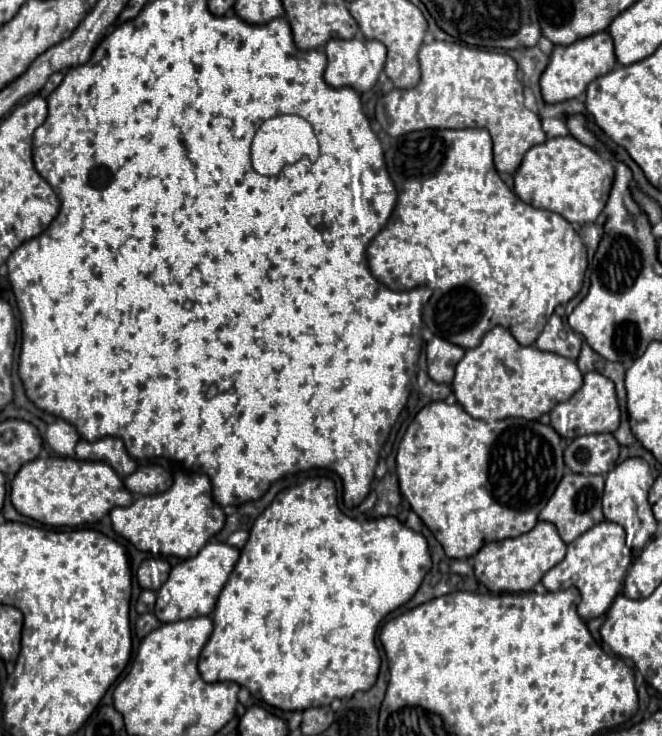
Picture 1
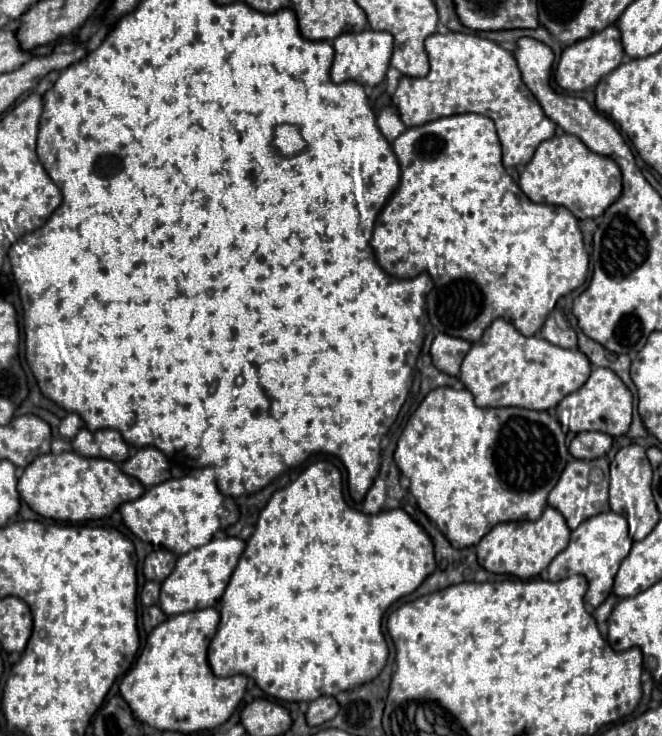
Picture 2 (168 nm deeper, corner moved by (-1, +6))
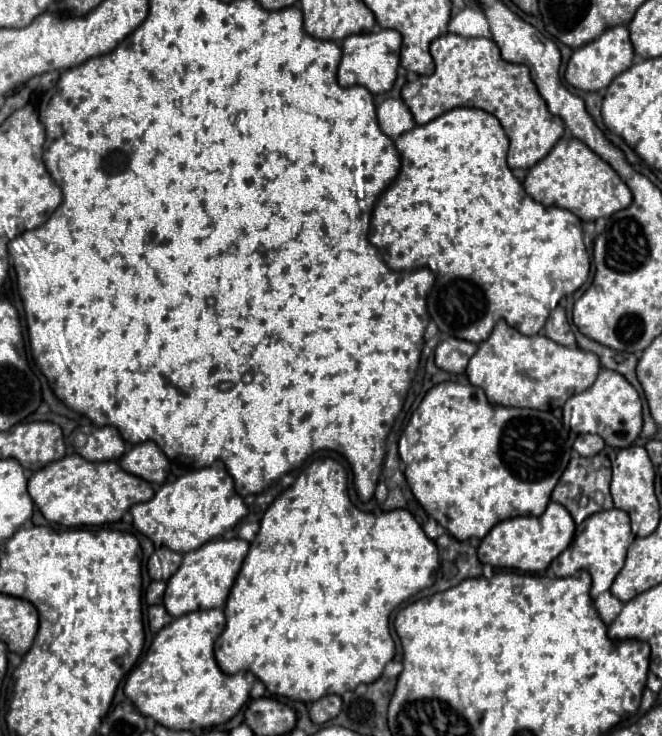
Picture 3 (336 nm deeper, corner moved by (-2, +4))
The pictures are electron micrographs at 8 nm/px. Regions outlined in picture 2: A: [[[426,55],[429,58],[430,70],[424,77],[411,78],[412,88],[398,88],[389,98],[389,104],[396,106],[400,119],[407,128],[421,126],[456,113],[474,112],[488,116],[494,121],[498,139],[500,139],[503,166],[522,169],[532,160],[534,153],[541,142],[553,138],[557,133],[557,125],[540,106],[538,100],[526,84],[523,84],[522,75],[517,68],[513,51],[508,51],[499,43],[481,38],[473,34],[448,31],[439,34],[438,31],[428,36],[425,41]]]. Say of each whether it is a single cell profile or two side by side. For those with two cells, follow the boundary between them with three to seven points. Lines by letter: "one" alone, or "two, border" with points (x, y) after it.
A: one

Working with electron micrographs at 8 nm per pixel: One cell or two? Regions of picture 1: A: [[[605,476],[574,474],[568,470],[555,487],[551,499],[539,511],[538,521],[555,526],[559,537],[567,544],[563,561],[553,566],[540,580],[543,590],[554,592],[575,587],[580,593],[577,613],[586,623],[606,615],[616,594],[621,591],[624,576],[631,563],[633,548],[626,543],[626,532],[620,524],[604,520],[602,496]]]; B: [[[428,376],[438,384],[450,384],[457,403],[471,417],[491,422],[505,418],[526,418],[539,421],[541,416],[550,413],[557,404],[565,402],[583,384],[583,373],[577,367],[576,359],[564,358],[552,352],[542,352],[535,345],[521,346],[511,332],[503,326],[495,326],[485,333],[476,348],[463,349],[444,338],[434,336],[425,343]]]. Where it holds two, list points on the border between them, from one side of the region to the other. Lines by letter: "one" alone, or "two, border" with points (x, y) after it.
A: two, border (603, 521), (593, 525), (567, 545)
B: two, border (465, 349), (454, 368), (454, 376), (450, 384)

